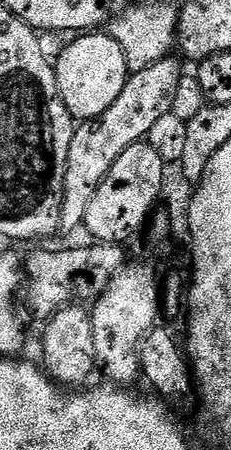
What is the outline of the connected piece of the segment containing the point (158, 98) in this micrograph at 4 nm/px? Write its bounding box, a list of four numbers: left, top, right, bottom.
[62,58,184,233]

